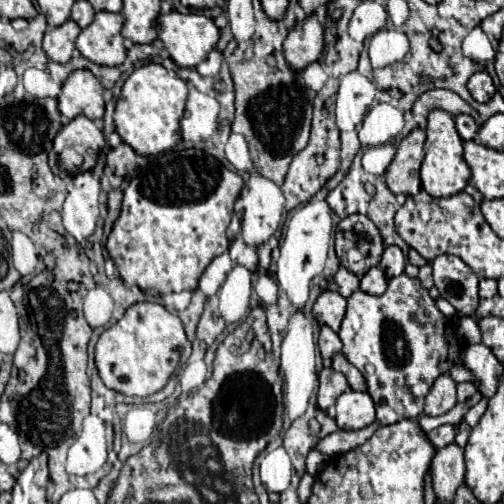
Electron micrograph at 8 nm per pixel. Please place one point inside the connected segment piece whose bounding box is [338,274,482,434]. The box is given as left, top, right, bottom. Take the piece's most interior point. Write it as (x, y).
(399, 341)

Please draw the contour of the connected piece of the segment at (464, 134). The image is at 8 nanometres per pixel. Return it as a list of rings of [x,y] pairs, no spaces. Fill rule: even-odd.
[[[460,114],[454,118],[456,120],[456,128],[458,128],[458,134],[462,140],[472,140],[476,138],[476,132],[478,132],[478,124],[472,116],[466,116],[466,114]]]

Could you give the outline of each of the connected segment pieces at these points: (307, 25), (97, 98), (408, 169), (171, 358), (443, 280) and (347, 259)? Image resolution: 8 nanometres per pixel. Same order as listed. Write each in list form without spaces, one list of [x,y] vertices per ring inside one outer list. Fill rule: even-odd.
[[[316,14],[306,16],[302,26],[294,26],[284,42],[284,58],[294,72],[302,72],[308,64],[322,58],[324,28]]]
[[[90,70],[72,72],[62,84],[58,110],[68,120],[84,114],[90,120],[104,116],[104,88]]]
[[[412,130],[398,146],[386,170],[386,184],[394,194],[416,196],[420,192],[420,164],[424,160],[424,130]]]
[[[138,302],[126,310],[126,314],[108,330],[104,330],[96,342],[96,368],[102,378],[102,382],[108,388],[114,388],[126,396],[150,396],[158,390],[162,390],[168,382],[168,378],[176,372],[180,364],[180,352],[186,344],[186,334],[182,320],[168,312],[162,304],[156,302]]]
[[[438,256],[432,262],[434,284],[440,290],[440,296],[448,300],[460,316],[472,316],[476,312],[478,296],[478,276],[470,270],[466,262],[458,256]]]
[[[352,214],[336,226],[336,254],[358,278],[372,266],[378,266],[382,250],[382,236],[370,218]]]

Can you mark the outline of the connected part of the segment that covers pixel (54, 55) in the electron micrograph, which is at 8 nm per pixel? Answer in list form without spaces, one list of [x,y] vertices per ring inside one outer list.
[[[74,20],[64,22],[62,26],[48,28],[44,34],[44,52],[54,62],[68,62],[74,52],[74,40],[80,32],[80,26]]]

